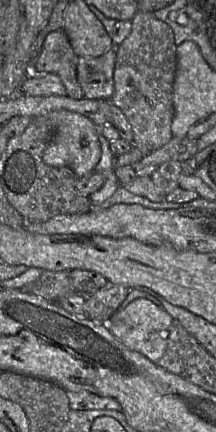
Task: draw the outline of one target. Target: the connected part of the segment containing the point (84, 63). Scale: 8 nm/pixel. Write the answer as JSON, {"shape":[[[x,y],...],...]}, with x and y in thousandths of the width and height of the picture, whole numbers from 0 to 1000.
{"shape":[[[542,106],[444,134],[356,134],[356,185],[389,227],[509,234],[528,215],[528,155]]]}

